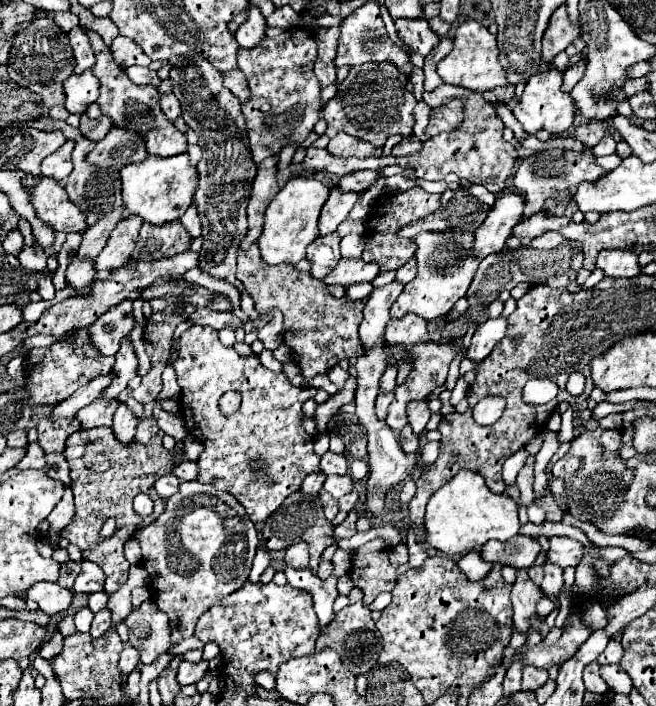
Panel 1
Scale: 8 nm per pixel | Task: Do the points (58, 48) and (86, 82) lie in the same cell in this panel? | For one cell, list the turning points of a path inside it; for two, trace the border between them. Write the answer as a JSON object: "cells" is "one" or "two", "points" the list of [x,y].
{"cells":"two","points":[[65,104],[66,95],[64,94],[63,85],[64,82],[72,74],[74,74]]}

